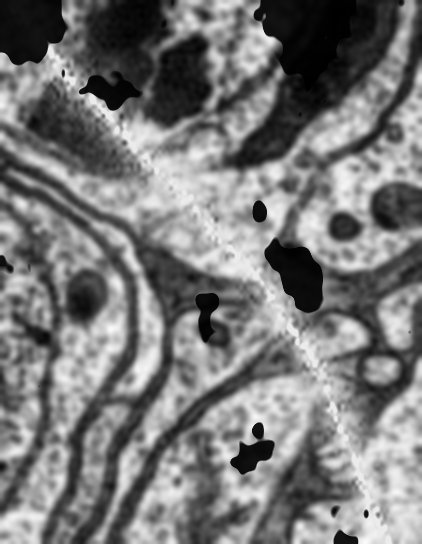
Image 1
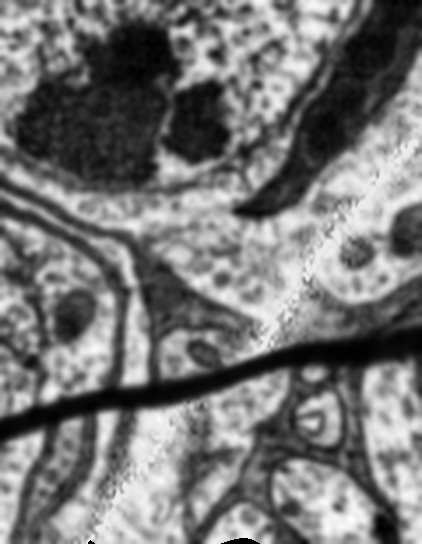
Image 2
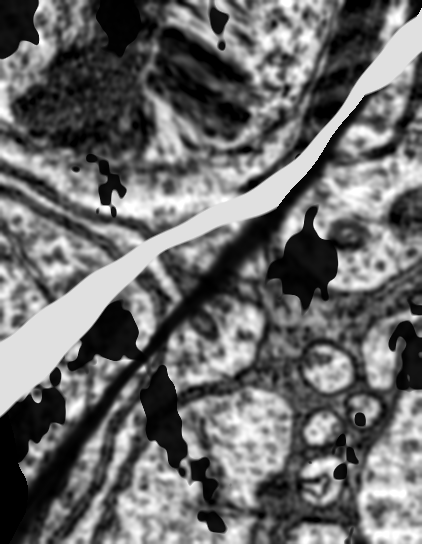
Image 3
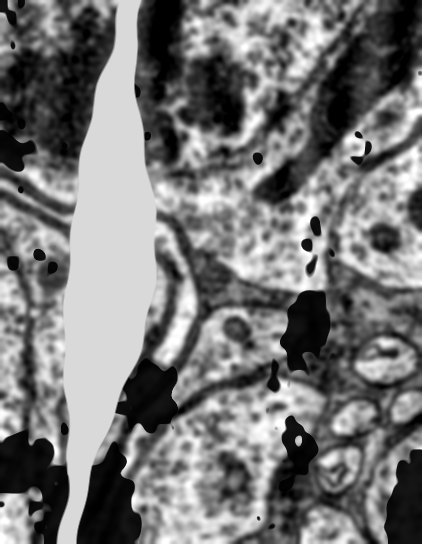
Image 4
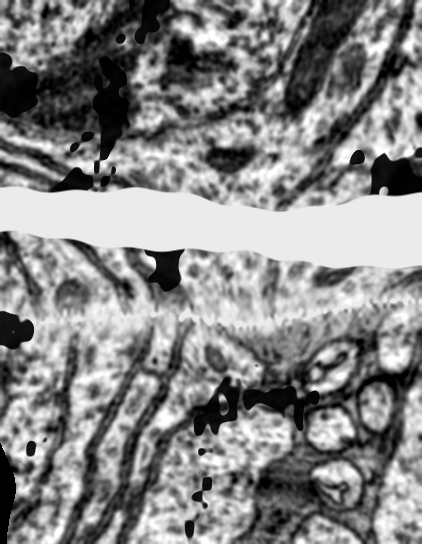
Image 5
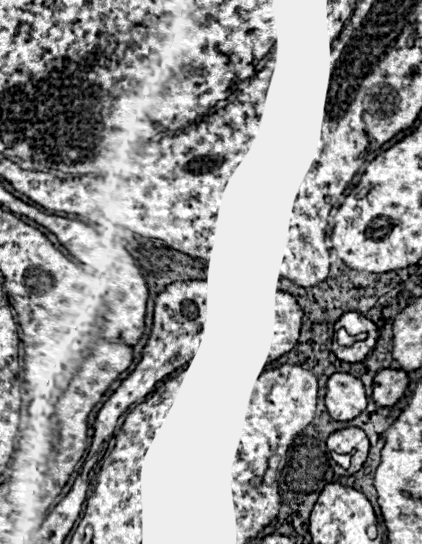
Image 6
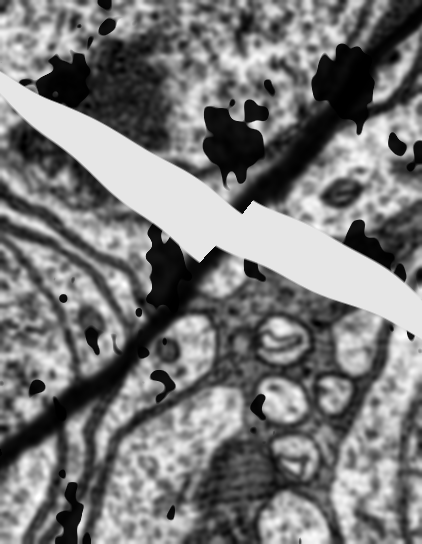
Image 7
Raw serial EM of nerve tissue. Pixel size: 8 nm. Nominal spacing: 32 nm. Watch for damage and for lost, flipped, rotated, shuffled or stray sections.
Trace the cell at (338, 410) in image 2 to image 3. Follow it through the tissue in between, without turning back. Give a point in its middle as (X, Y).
(329, 465)

